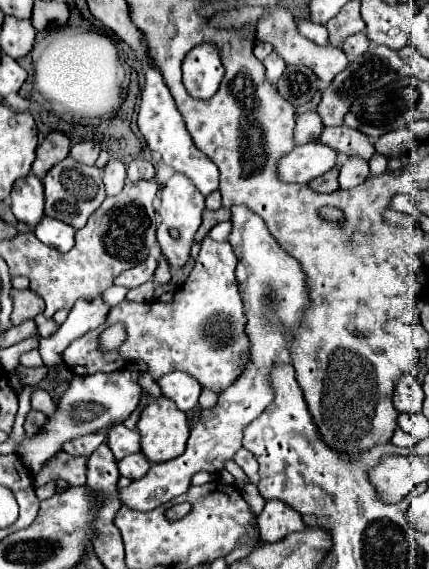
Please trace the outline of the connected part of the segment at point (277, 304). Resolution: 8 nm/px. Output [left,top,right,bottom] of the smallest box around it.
[119,207,311,511]

